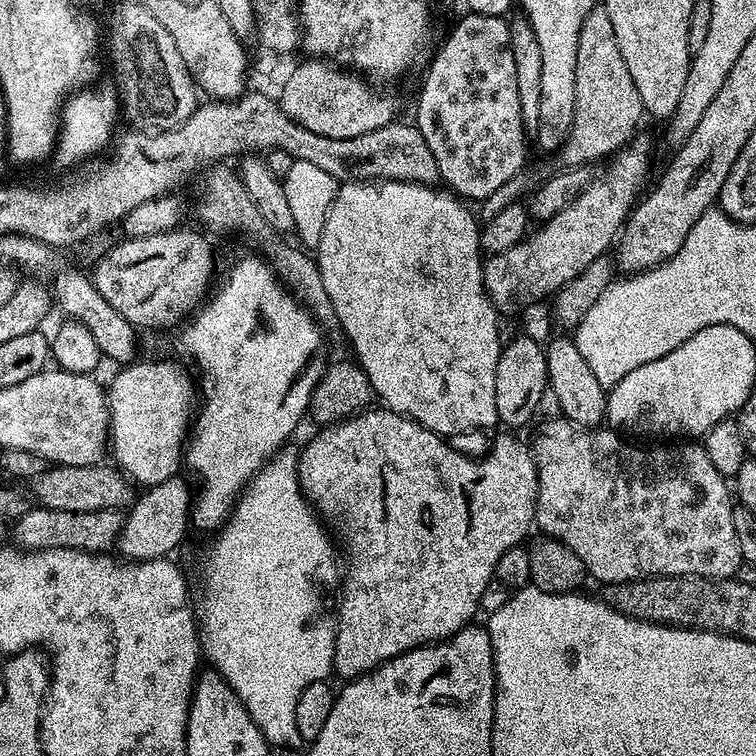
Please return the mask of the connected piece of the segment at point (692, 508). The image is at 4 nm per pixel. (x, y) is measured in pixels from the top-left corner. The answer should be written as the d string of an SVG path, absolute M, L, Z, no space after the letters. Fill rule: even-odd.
M555 418L548 420L530 440L532 457L538 474L538 502L536 503L535 527L545 536L561 540L578 558L582 558L585 573L601 585L621 584L631 580L641 580L651 576L712 576L715 580L727 580L735 577L742 563L738 550L738 538L734 534L734 496L729 481L718 470L706 454L706 450L696 442L680 442L677 448L639 448L639 443L629 442L621 433L601 426L595 430L579 428L569 420Z

